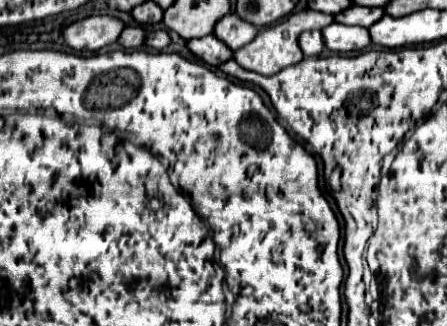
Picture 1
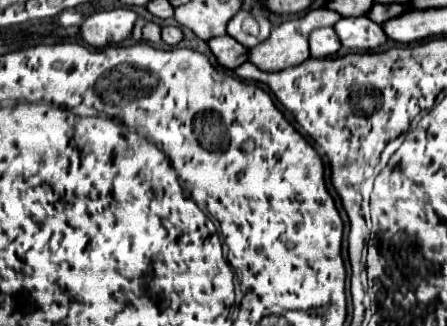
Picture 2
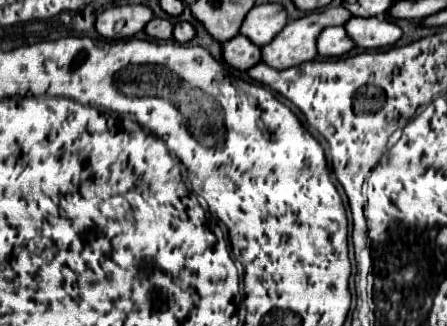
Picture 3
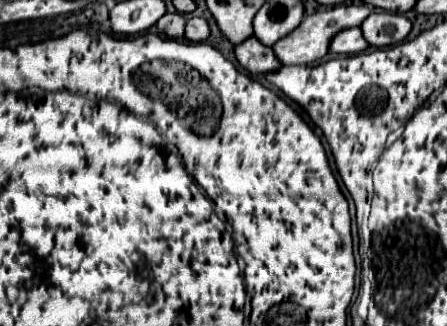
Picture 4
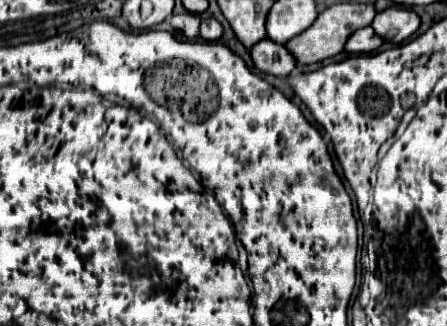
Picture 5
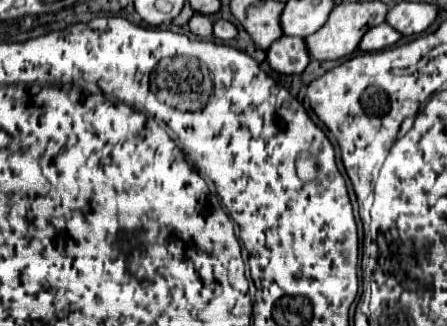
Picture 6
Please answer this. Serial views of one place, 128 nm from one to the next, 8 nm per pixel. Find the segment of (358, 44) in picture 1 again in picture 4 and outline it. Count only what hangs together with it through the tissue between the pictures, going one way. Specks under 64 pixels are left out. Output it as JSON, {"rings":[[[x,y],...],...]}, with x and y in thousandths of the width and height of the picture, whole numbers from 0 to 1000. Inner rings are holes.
{"rings":[[[832,37],[805,86],[810,86],[810,104],[828,141],[859,147],[859,141],[877,141],[877,135],[899,129],[913,110],[922,74],[899,43]]]}

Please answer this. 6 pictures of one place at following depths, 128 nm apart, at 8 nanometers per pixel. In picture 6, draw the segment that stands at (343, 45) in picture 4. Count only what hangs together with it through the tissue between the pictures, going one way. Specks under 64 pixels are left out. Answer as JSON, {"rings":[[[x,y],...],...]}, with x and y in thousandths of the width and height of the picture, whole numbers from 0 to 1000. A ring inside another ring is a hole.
{"rings":[[[850,74],[850,80],[841,80],[841,86],[828,86],[828,92],[810,110],[810,123],[805,123],[805,135],[801,135],[801,153],[810,153],[810,160],[859,153],[859,147],[886,135],[895,117],[899,117],[899,110],[895,110],[890,98],[881,98],[868,74]]]}

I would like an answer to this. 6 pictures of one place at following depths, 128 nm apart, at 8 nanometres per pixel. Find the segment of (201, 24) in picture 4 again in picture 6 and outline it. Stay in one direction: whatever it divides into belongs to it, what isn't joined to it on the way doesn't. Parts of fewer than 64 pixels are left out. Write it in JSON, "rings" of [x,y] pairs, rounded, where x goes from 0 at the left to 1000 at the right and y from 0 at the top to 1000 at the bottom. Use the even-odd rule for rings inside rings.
{"rings":[[[483,61],[479,86],[474,86],[474,110],[488,123],[515,123],[528,110],[528,80],[506,61]]]}

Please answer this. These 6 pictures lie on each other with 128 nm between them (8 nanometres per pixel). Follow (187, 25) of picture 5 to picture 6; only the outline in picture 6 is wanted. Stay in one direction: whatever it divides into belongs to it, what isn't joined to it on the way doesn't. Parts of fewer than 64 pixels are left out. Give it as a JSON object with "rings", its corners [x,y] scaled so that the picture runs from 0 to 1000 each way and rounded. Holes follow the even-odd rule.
{"rings":[[[434,43],[421,67],[421,86],[434,110],[447,110],[447,117],[465,117],[474,104],[474,61],[456,43]]]}

